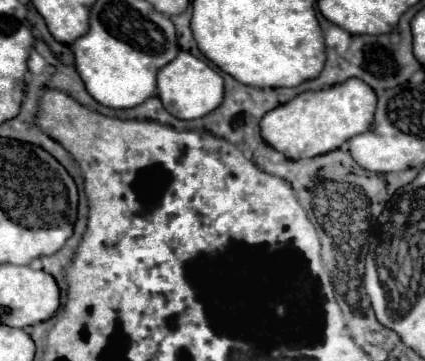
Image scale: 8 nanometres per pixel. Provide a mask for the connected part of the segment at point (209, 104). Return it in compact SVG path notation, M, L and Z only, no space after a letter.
M179 52L175 60L171 60L157 74L157 96L161 98L165 110L181 120L195 120L209 112L213 112L223 100L223 78L205 62L189 52Z

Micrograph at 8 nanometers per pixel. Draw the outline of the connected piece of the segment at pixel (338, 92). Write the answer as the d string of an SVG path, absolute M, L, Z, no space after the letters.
M349 78L343 84L335 84L327 90L303 92L295 96L291 102L267 112L261 120L261 136L271 148L275 148L291 160L315 158L331 150L337 150L349 138L367 132L373 124L375 106L377 96L373 88L359 78Z

